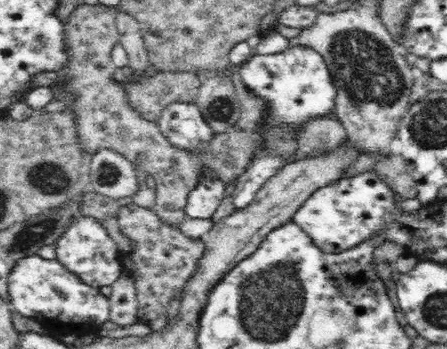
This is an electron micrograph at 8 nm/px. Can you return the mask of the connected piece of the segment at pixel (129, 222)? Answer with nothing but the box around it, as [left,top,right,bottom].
[117,201,206,322]

